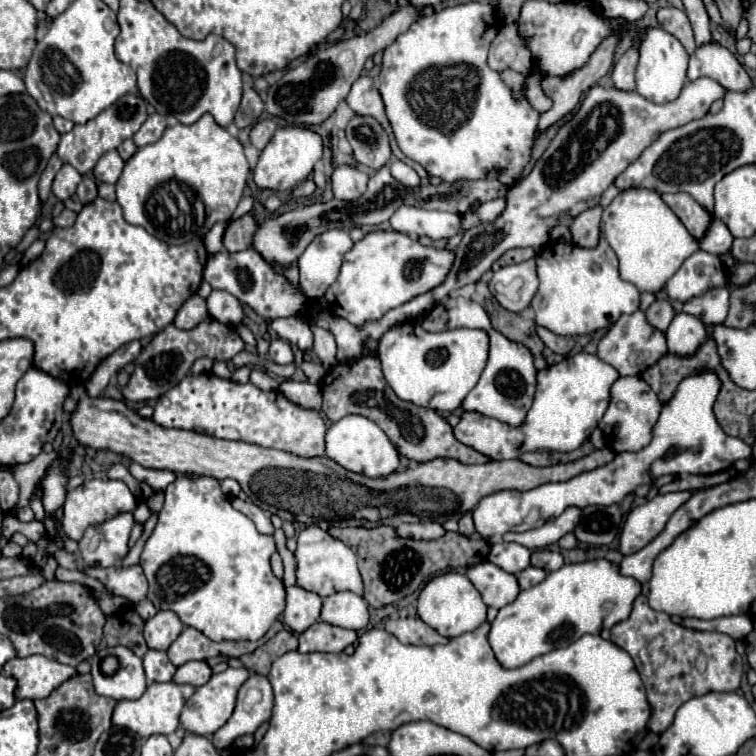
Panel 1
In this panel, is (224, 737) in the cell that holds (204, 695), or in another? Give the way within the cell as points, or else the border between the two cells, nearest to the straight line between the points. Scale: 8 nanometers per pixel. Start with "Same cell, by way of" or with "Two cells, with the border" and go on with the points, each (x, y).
Two cells, with the border (211, 737), (233, 715), (238, 691), (247, 681), (251, 672)

